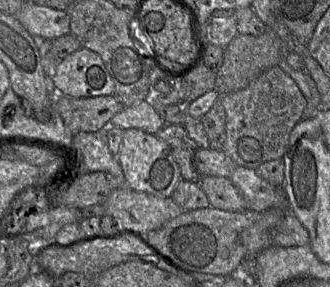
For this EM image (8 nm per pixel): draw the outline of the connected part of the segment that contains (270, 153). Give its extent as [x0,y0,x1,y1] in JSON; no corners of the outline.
[218,66,308,169]

